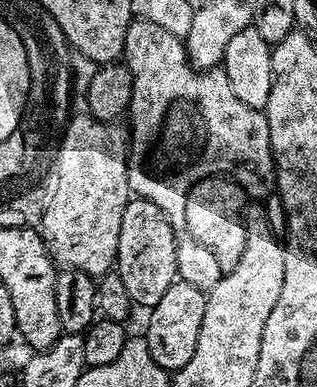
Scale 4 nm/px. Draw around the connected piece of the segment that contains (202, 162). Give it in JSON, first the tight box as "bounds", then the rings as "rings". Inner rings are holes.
{"bounds":[122,19,275,294],"rings":[[[132,19],[127,25],[127,37],[123,43],[122,59],[125,61],[127,69],[131,72],[133,78],[133,98],[129,109],[129,147],[127,149],[127,181],[131,187],[132,193],[140,200],[148,200],[153,202],[153,206],[157,206],[157,210],[161,210],[161,214],[165,214],[169,226],[173,226],[173,238],[177,246],[177,276],[178,279],[189,282],[189,286],[197,286],[197,290],[201,290],[204,294],[213,290],[213,286],[217,286],[221,275],[217,266],[217,261],[213,256],[213,250],[207,249],[205,246],[197,242],[193,235],[189,234],[189,229],[185,226],[185,202],[186,196],[189,194],[191,187],[195,183],[201,182],[210,176],[223,176],[234,178],[238,181],[240,187],[246,192],[248,197],[272,195],[275,188],[275,159],[273,158],[273,150],[269,142],[269,122],[267,121],[266,111],[254,108],[253,106],[245,106],[245,102],[241,102],[241,98],[237,98],[237,94],[233,94],[233,86],[229,86],[229,78],[225,75],[222,67],[210,70],[200,70],[191,65],[191,59],[187,57],[187,45],[182,39],[175,37],[162,26],[156,23],[142,20]]]}

